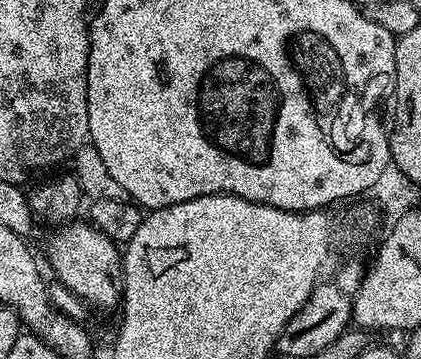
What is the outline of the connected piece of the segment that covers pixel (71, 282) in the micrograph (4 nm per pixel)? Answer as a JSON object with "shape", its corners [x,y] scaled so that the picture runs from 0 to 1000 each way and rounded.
{"shape":[[[159,616],[140,627],[109,685],[119,741],[145,794],[204,838],[207,855],[261,864],[290,838],[292,699],[247,646],[238,646],[211,616]]]}

